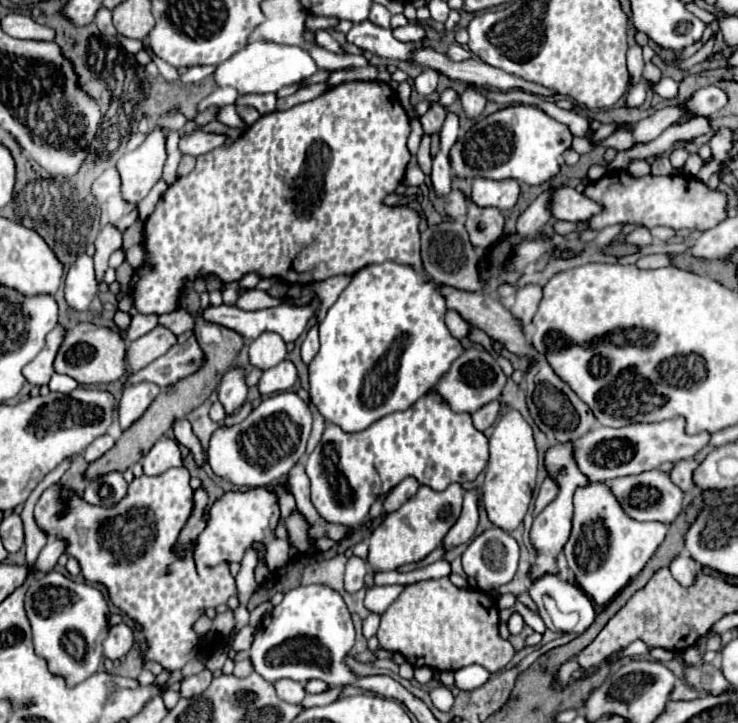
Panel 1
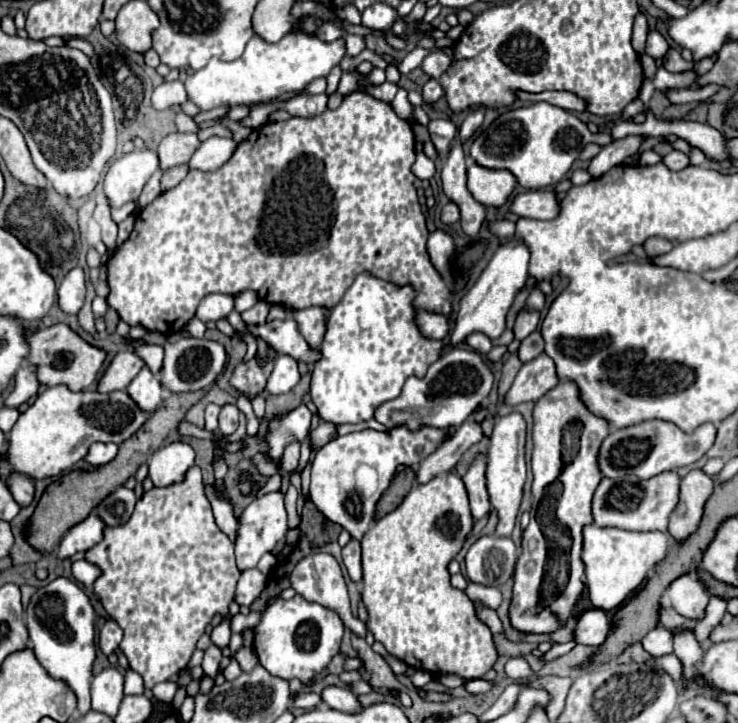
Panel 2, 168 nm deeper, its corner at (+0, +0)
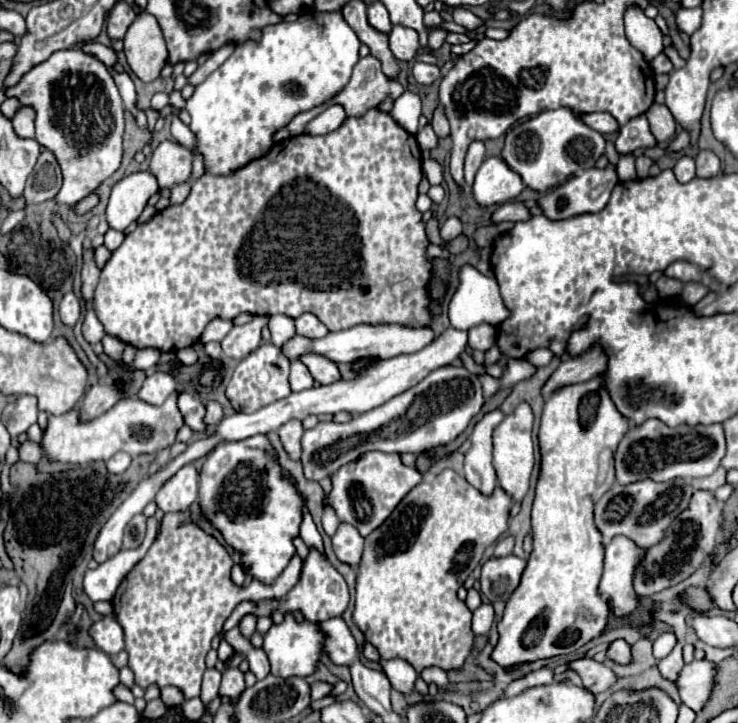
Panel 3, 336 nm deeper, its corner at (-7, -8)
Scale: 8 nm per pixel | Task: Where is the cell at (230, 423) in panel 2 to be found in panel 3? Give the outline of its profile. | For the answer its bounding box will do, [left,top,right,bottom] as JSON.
[199,437,305,583]

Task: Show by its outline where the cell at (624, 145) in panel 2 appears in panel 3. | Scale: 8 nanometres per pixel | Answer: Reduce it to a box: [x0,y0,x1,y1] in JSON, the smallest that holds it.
[539,165,619,219]

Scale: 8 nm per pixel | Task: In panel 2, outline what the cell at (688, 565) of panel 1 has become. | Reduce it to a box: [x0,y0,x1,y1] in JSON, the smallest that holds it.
[666,573,710,619]

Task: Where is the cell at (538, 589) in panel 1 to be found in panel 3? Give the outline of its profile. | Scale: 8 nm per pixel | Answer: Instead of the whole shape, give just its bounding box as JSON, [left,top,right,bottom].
[605,639,633,665]

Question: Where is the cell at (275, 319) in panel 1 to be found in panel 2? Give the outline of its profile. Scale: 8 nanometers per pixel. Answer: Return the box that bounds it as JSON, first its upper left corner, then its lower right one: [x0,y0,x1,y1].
[248,319,320,365]

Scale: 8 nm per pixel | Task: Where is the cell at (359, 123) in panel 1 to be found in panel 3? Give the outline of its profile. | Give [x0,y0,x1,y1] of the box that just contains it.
[95,109,431,351]

